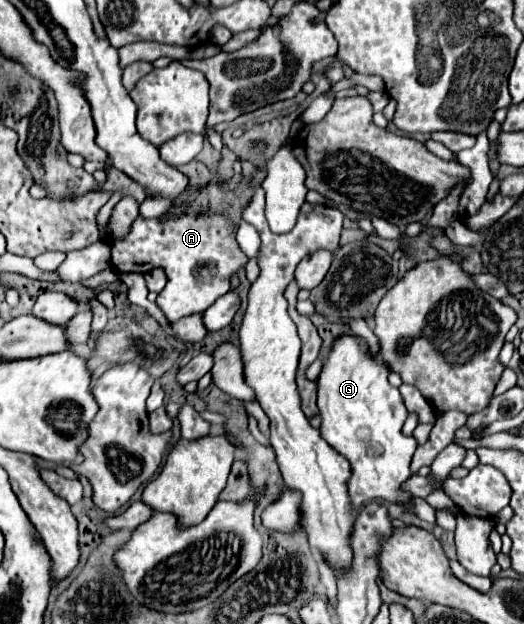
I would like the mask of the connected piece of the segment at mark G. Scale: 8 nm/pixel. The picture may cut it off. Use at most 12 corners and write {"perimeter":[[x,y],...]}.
{"perimeter":[[358,337],[334,343],[316,383],[324,441],[348,493],[414,505],[418,443],[388,369]]}

